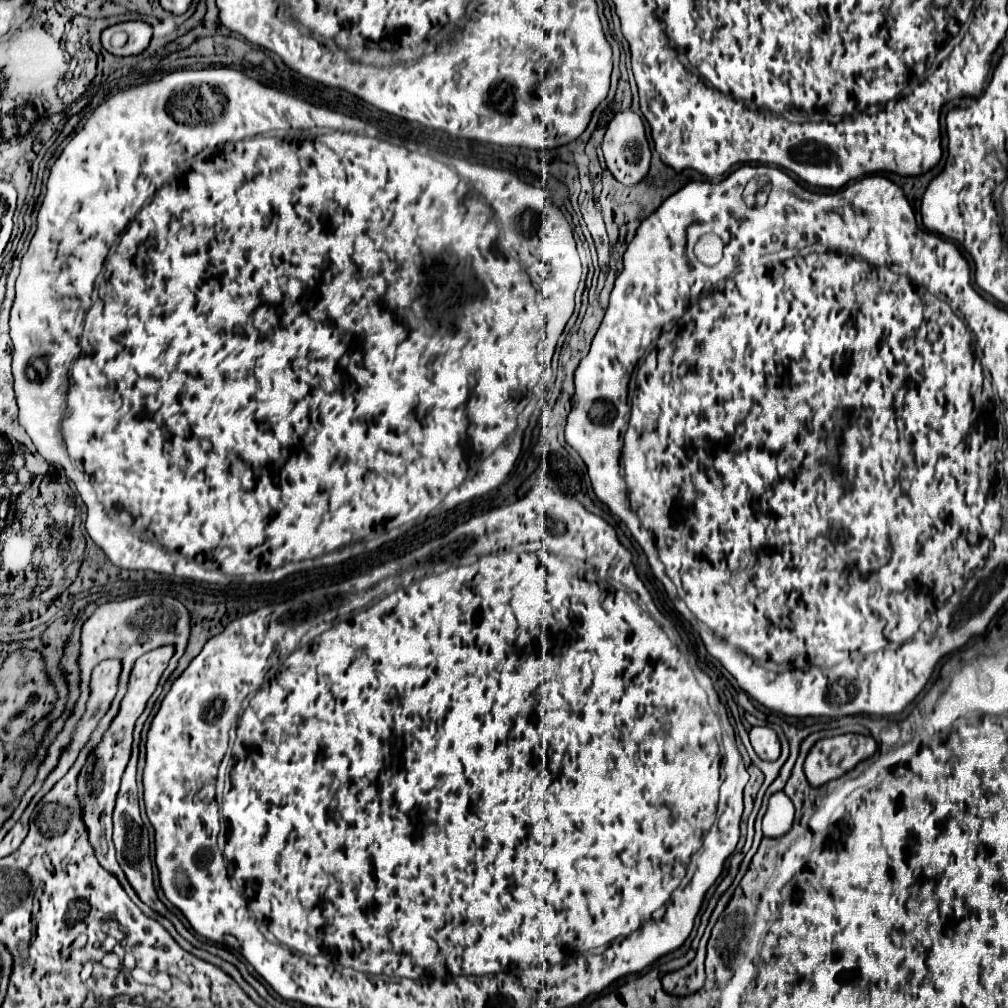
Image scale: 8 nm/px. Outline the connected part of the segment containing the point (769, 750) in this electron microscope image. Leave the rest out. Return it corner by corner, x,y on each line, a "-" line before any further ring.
755,726
755,728
751,728
749,736
751,736
751,744
753,744
753,748
755,748
755,752
761,760
773,762
773,760
779,758
781,743
777,734
775,734
775,730
771,730
767,726
765,728

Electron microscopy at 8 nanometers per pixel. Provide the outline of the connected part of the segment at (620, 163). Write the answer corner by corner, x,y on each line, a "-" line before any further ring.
633,110
617,112
613,116
613,120
607,124
607,132
605,132
601,148
603,148
603,154
605,154
607,168
613,172
613,176
621,184
627,184
627,186
637,184
649,172
651,152
649,152
649,142
645,138
645,126
643,126
643,120

